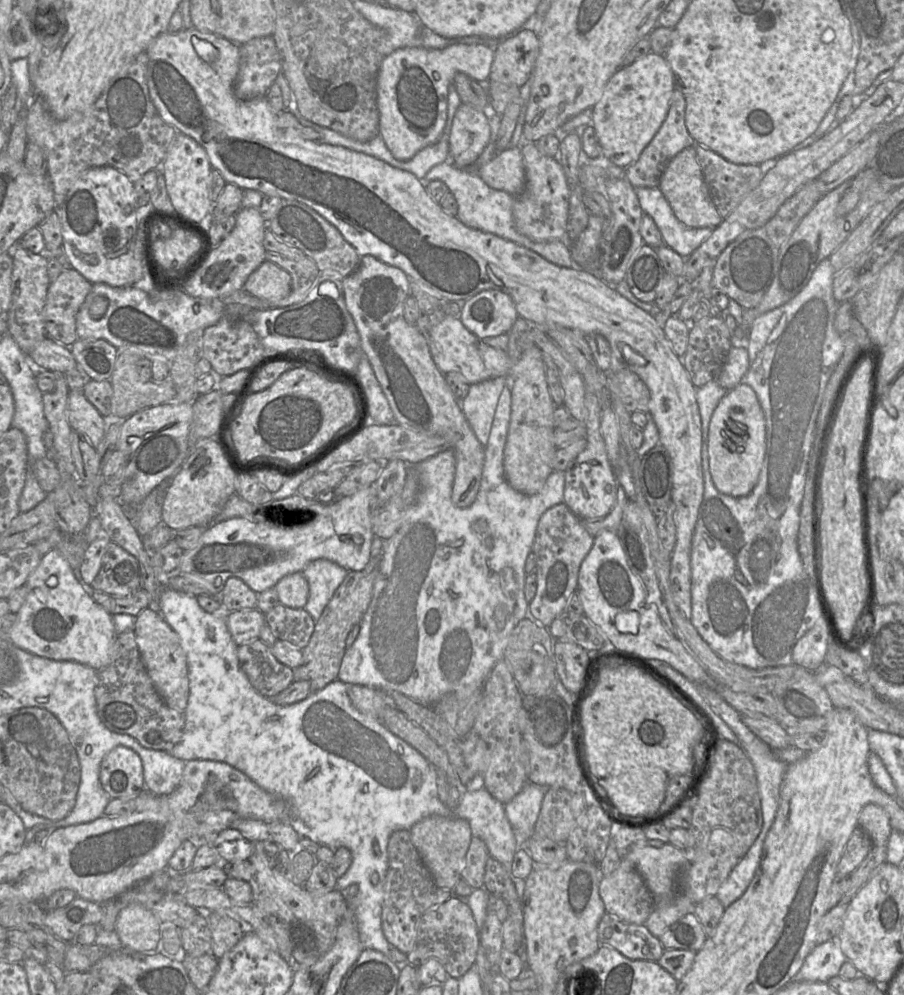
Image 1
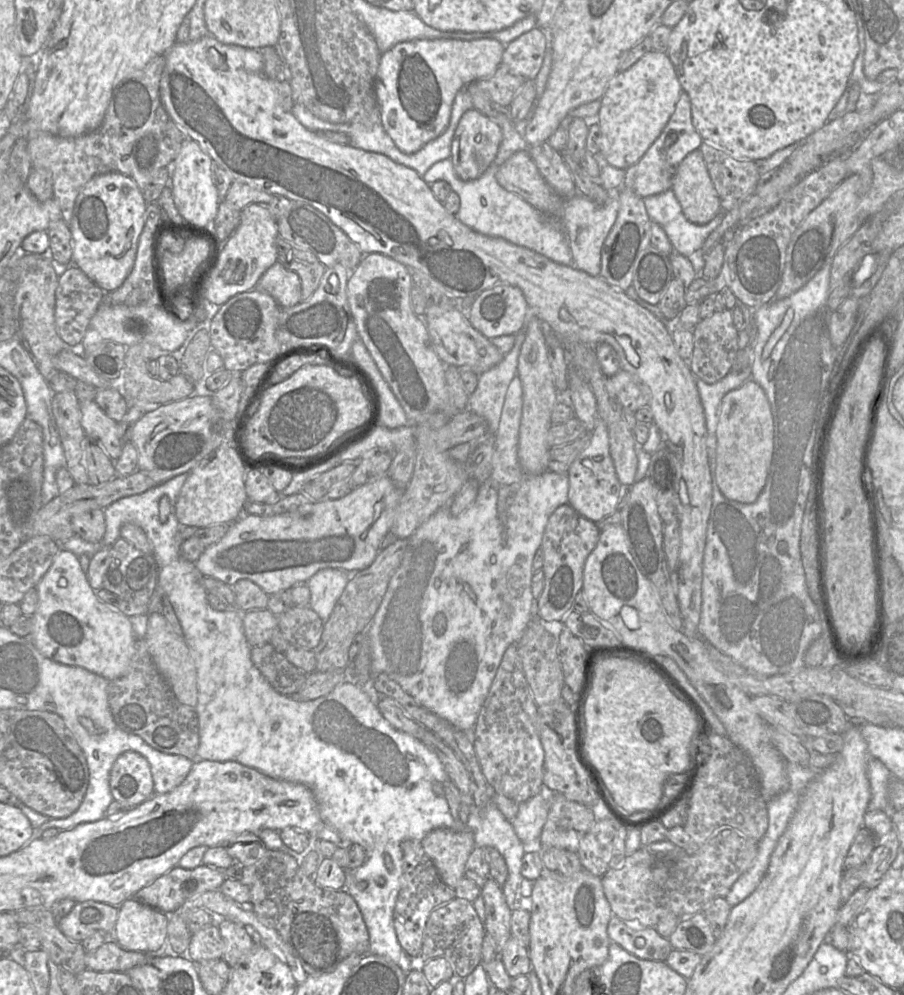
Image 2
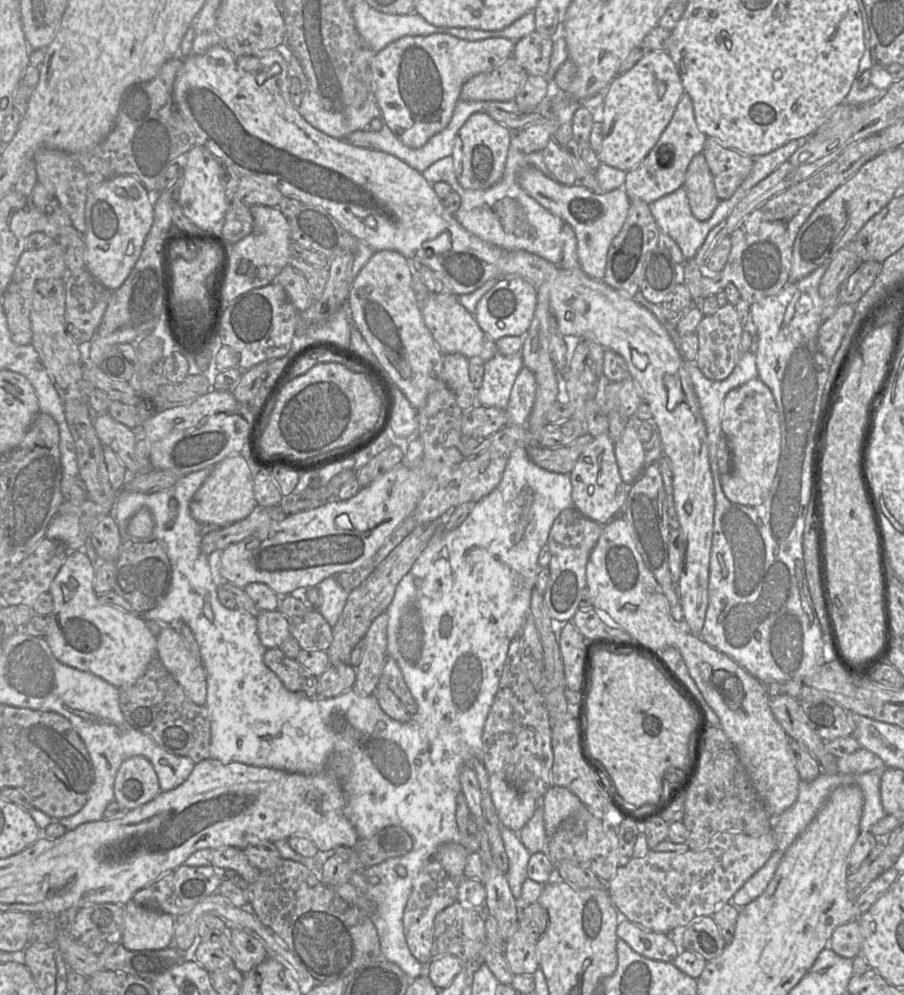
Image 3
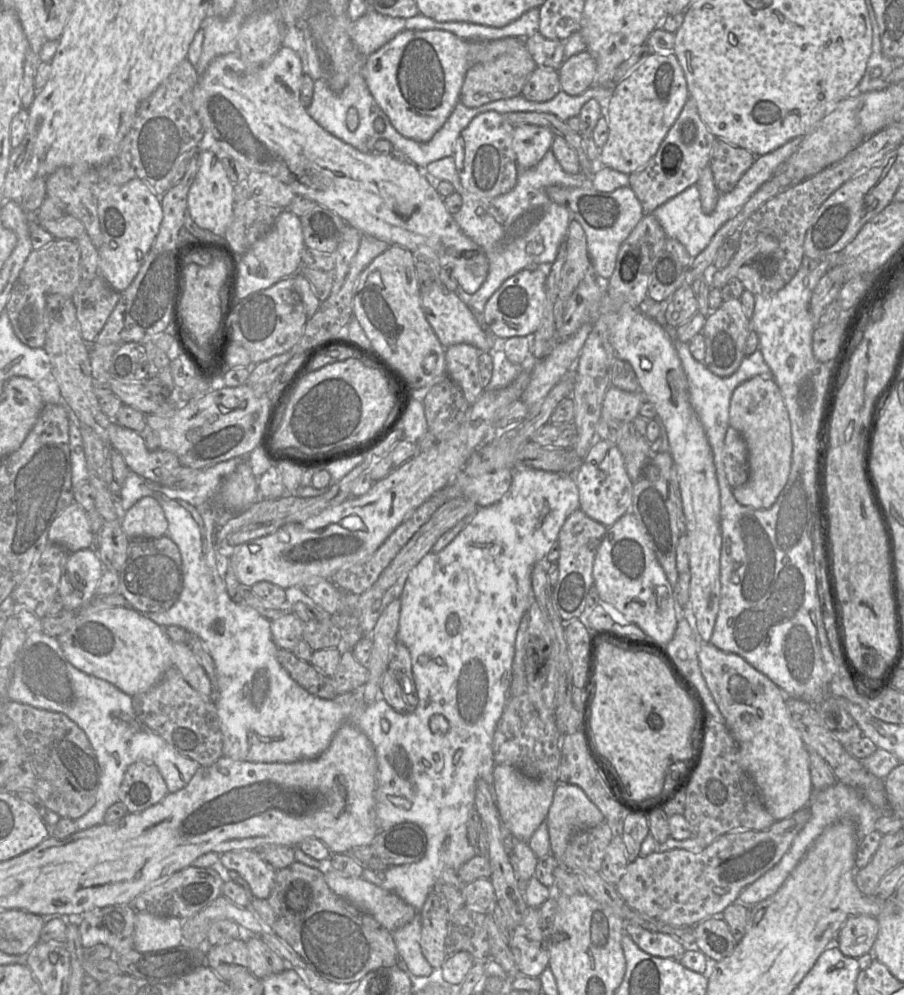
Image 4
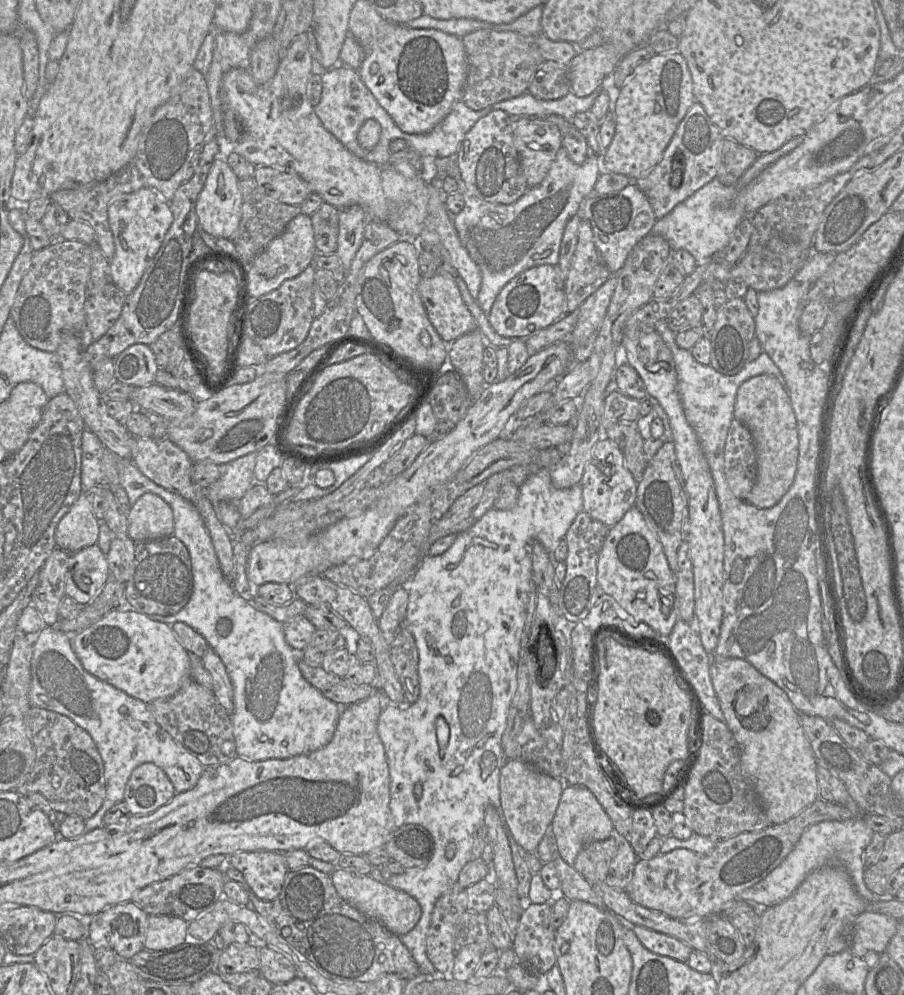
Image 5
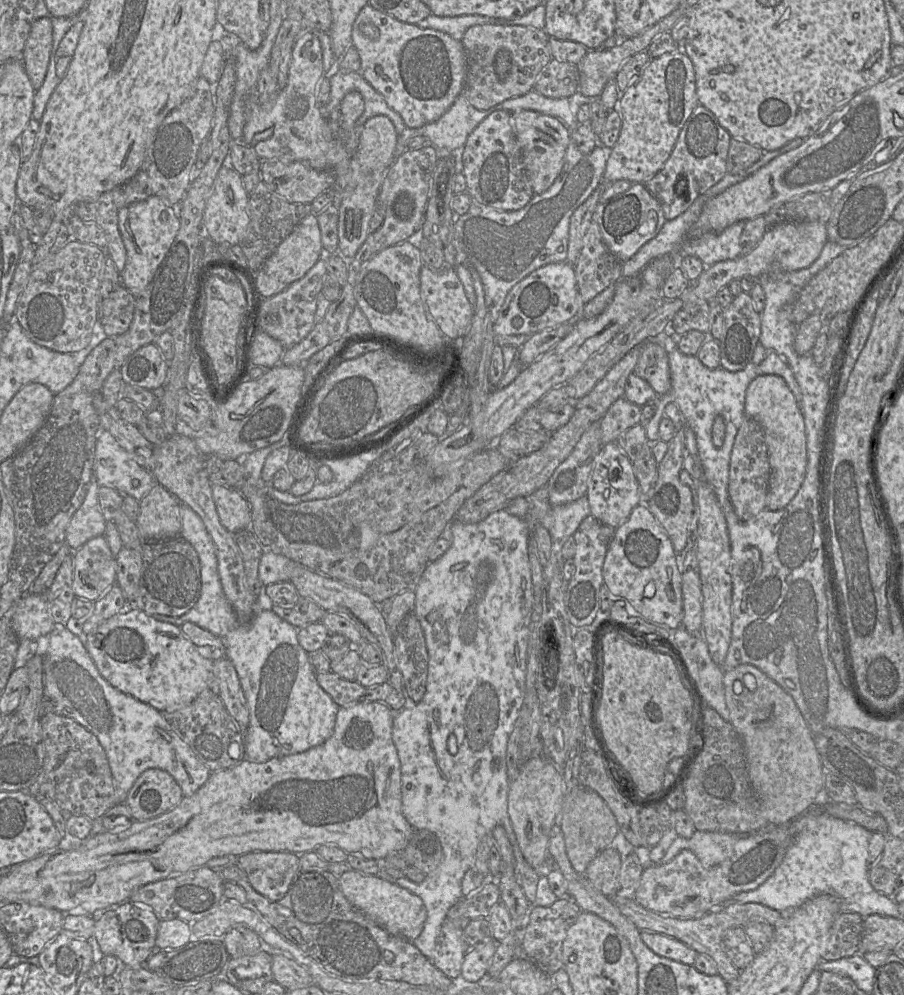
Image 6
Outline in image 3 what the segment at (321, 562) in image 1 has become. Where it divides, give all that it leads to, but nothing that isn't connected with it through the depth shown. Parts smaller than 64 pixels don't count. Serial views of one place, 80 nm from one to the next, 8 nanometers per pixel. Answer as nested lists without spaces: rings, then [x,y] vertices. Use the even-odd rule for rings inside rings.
[[[334,576],[325,578],[316,587],[321,596],[321,603],[314,609],[317,609],[333,627],[343,611],[349,592],[338,583]]]

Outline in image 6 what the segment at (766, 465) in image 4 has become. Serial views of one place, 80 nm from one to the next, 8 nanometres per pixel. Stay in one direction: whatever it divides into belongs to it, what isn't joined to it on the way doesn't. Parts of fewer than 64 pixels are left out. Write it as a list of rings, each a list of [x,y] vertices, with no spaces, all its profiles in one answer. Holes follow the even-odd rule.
[[[774,374],[759,375],[748,385],[744,410],[763,429],[769,453],[771,476],[766,509],[781,510],[800,489],[806,474],[807,448],[802,410],[785,380]]]

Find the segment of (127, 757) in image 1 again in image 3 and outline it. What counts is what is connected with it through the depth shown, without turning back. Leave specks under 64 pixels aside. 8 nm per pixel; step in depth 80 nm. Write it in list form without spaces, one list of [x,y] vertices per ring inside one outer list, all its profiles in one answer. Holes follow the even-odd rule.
[[[132,756],[120,766],[114,783],[115,800],[126,810],[138,808],[161,793],[157,773],[143,756]]]

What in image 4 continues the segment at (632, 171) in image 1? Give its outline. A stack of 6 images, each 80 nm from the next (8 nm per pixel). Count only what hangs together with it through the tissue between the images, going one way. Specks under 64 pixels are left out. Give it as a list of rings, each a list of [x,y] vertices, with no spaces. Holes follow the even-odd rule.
[[[688,98],[655,155],[642,168],[629,174],[628,186],[639,200],[644,215],[652,214],[657,207],[697,183],[702,169],[710,165],[715,139],[701,119],[695,100]]]

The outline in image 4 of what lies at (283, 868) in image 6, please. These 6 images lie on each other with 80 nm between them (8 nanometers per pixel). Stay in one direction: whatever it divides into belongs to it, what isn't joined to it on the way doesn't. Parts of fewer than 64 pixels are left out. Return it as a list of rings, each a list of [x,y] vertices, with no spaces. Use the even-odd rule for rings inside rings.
[[[234,850],[222,853],[217,865],[236,871],[248,883],[256,898],[268,898],[274,887],[276,869],[264,861],[258,851]]]

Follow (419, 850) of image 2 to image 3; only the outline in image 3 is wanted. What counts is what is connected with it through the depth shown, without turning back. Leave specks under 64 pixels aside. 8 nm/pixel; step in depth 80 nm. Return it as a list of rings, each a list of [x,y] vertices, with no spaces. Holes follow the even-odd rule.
[[[429,859],[414,879],[412,891],[403,912],[403,930],[411,954],[421,963],[432,959],[433,924],[436,915],[458,901],[458,883],[451,879],[442,865]]]

